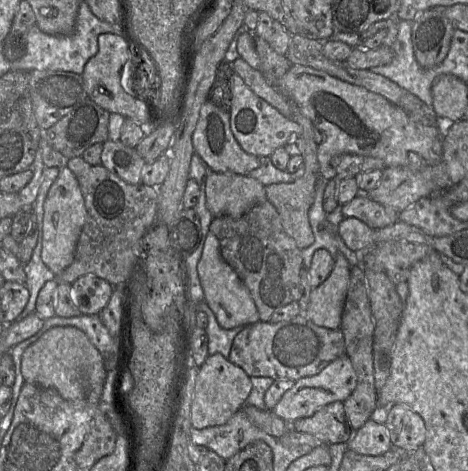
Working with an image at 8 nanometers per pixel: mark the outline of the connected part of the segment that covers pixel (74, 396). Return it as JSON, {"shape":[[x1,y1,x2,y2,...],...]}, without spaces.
{"shape":[[56,326,46,331,28,346,21,358,21,373,25,382,55,389,66,400,100,403,107,372,101,353,81,330,71,326]]}

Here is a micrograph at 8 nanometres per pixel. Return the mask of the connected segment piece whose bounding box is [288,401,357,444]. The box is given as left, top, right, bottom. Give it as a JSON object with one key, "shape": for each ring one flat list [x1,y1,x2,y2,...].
{"shape":[[340,401,329,403,312,416,288,424,298,432,318,437,325,444,348,443,357,431,350,426,343,402]]}

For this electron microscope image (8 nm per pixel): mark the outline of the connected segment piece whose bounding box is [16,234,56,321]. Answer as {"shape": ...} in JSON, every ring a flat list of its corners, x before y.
{"shape":[[39,234,31,260,24,265,26,274,25,287,29,291,29,300,16,321,23,320,26,316,35,312,36,301,41,288,46,282,55,279,56,275,42,261,41,252,42,236]]}

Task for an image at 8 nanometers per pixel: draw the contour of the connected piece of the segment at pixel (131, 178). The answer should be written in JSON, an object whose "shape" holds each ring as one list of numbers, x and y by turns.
{"shape":[[107,140,103,143,101,165,124,182,142,184,141,171,145,164,135,148,127,147,120,141]]}

